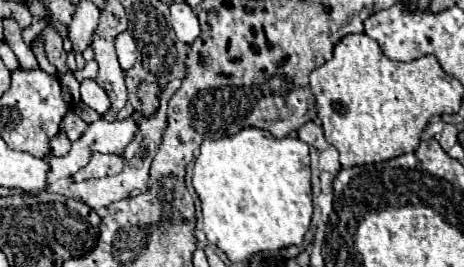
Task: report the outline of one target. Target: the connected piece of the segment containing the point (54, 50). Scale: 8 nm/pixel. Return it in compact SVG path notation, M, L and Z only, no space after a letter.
M48 21L40 37L44 41L44 51L46 51L48 61L58 69L58 75L64 75L66 73L66 51L62 49L62 37L58 29Z

